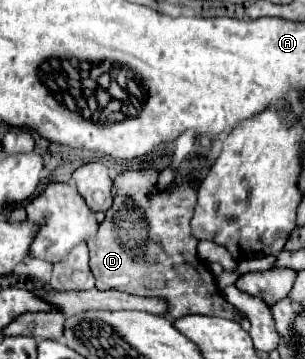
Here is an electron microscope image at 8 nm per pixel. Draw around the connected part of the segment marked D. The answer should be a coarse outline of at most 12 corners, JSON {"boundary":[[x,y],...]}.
{"boundary":[[122,171],[88,239],[96,289],[236,319],[196,253],[198,181]]}

